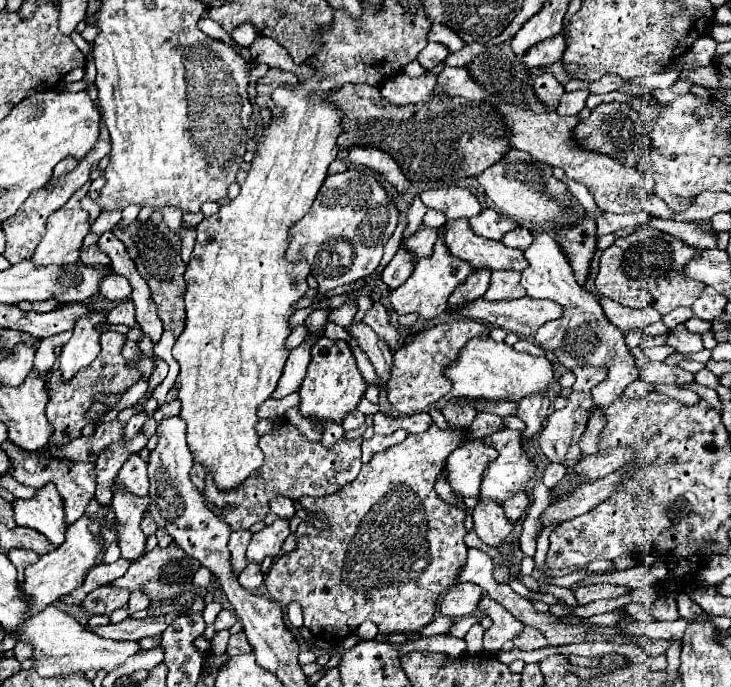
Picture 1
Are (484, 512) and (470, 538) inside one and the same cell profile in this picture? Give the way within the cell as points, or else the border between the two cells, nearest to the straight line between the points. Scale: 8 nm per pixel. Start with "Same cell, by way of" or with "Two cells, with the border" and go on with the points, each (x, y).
Two cells, with the border (474, 530), (477, 534), (477, 537), (479, 537), (479, 539), (481, 539), (483, 543), (486, 543), (488, 546), (494, 547), (495, 549)

